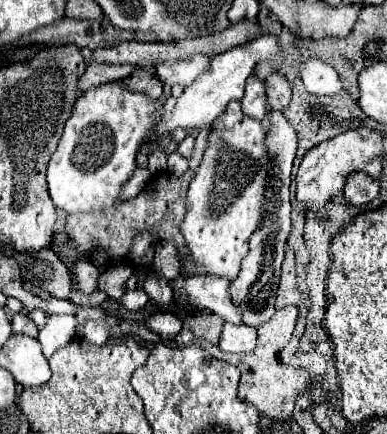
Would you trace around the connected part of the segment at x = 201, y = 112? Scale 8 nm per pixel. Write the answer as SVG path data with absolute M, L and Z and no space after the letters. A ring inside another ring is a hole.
M259 35L259 37L255 37L253 41L249 41L245 45L231 47L231 49L219 53L219 55L213 55L211 57L211 71L203 73L203 75L207 75L207 79L199 77L197 81L193 81L193 85L189 85L185 89L185 93L179 97L177 111L169 119L157 121L153 131L157 135L161 135L161 133L171 133L177 127L185 127L185 129L191 127L193 129L193 127L199 127L199 125L211 125L213 119L217 119L221 115L221 111L225 111L225 107L231 99L241 99L245 79L249 77L249 73L253 73L255 65L261 59L273 59L279 53L281 53L281 47L279 47L279 37L277 35Z

